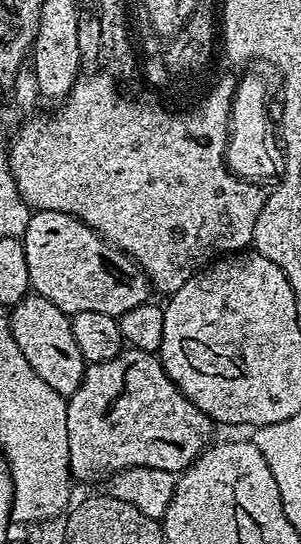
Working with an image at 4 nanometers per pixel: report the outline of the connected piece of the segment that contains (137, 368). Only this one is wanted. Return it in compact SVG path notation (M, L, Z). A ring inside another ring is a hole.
M126 347L115 358L107 358L107 362L88 365L79 390L67 398L69 471L74 481L104 481L125 468L154 468L180 474L210 447L213 428L214 421L171 382L167 370L163 370L160 355Z

